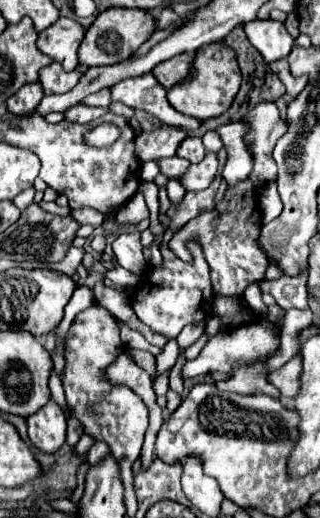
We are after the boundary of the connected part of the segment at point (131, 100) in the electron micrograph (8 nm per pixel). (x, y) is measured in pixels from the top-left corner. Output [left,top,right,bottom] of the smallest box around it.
[111,72,201,132]

